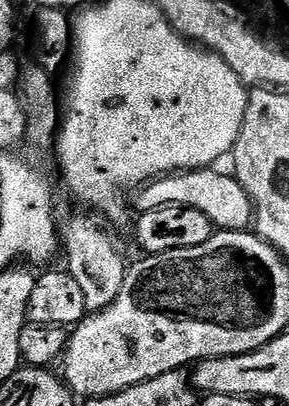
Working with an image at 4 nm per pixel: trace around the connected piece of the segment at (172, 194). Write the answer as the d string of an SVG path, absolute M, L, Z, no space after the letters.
M214 167L194 168L191 172L177 172L174 174L164 174L158 180L148 180L134 193L133 208L136 213L148 212L149 210L157 210L166 204L176 204L177 206L185 206L186 208L196 208L201 210L201 214L205 214L205 218L209 218L209 222L214 224L216 229L224 232L241 232L250 229L253 224L253 205L249 194L245 194L245 190L241 186L241 182L236 180L234 175L227 174L222 176L221 173L215 172Z

